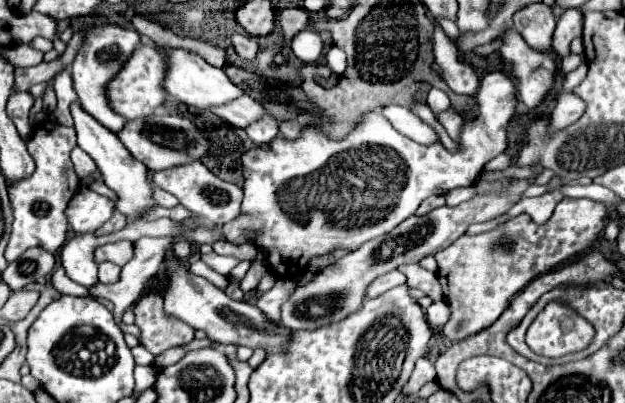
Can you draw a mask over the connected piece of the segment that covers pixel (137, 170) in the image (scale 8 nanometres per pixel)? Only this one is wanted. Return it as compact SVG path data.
M71 103L71 115L75 121L77 145L95 161L95 165L99 167L99 171L103 175L105 185L117 193L117 197L119 197L117 209L121 213L125 213L129 219L133 219L133 217L139 217L141 213L145 213L147 209L155 207L157 203L151 199L151 185L147 181L147 167L139 161L135 161L131 157L131 153L123 147L123 143L117 139L117 135L113 131L107 131L107 127L103 127L97 119L93 119L89 113L85 113L79 103Z

